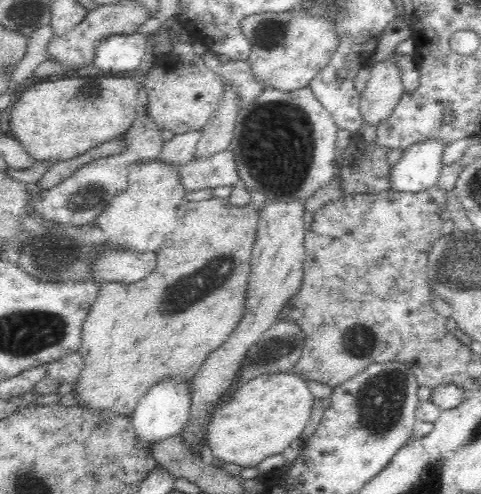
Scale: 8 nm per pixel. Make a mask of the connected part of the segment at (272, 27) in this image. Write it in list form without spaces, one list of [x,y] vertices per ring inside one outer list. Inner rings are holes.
[[[307,12],[262,13],[247,16],[241,23],[241,29],[251,46],[247,61],[252,67],[252,73],[258,81],[264,83],[265,87],[274,87],[281,91],[295,91],[308,85],[330,62],[340,40],[336,26],[330,20],[322,16],[311,16]]]

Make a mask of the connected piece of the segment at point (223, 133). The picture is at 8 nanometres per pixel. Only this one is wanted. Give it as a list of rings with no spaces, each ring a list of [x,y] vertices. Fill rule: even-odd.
[[[221,76],[222,83],[224,83],[224,94],[218,104],[218,108],[214,110],[208,122],[201,128],[201,137],[196,145],[196,150],[194,152],[194,159],[208,159],[214,154],[227,151],[230,142],[232,142],[232,136],[234,134],[235,120],[237,117],[237,112],[241,109],[241,102],[235,94],[233,86],[229,82],[225,82]]]

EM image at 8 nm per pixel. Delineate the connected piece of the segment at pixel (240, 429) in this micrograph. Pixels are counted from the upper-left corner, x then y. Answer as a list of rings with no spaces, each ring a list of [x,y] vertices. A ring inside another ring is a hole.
[[[292,373],[264,374],[242,387],[238,386],[228,400],[224,401],[210,417],[206,443],[211,448],[214,458],[228,464],[238,464],[243,467],[256,467],[262,460],[274,454],[280,454],[294,440],[300,438],[310,419],[315,397],[308,389],[308,384],[302,378]]]

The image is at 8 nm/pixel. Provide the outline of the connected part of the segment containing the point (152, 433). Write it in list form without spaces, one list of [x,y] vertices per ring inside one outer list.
[[[171,378],[156,382],[156,385],[139,400],[131,416],[138,441],[142,441],[149,449],[152,443],[180,435],[189,422],[190,408],[192,408],[192,394],[189,382],[179,382]]]

